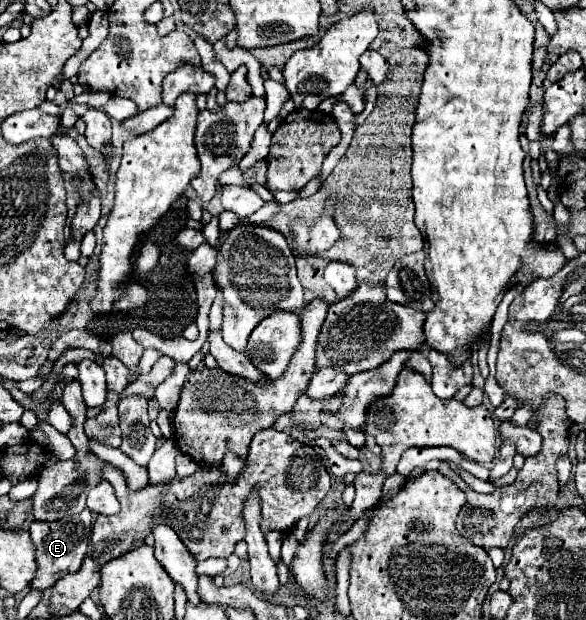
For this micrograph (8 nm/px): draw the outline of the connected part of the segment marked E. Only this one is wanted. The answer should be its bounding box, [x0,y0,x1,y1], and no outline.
[29,510,93,592]

